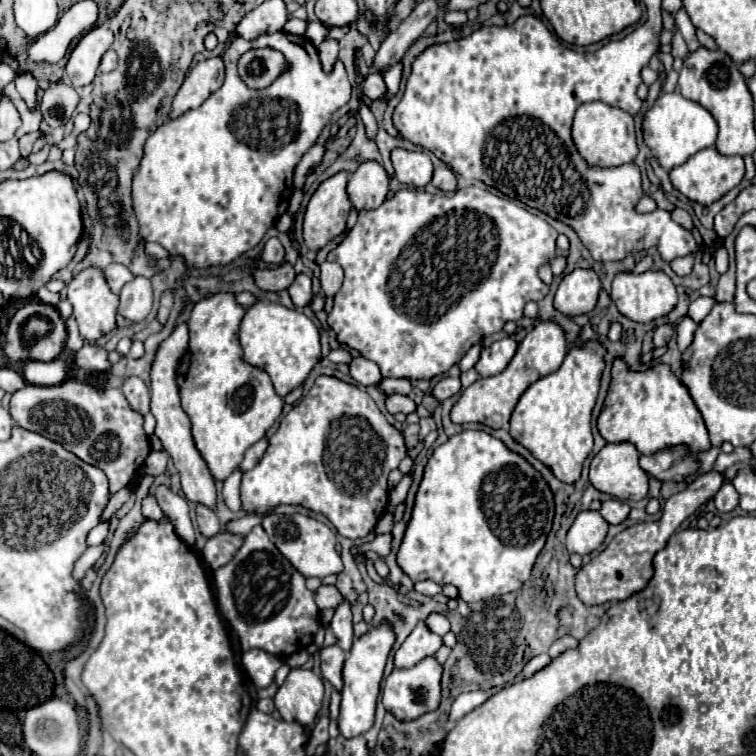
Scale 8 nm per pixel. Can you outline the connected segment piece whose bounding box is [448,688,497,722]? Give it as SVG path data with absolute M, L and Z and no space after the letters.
M488 688L488 690L474 690L474 692L464 692L464 694L460 694L460 696L454 700L454 704L452 704L452 710L450 710L448 720L450 720L450 722L460 720L460 718L466 716L468 712L472 712L476 706L484 704L486 698L496 692L496 688Z

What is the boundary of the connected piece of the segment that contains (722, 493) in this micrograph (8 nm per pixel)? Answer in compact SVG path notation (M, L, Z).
M724 482L724 486L714 496L714 504L718 512L732 512L738 506L738 492L730 482Z

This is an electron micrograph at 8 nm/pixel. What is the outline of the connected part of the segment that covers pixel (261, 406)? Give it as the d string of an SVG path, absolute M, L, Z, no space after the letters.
M214 294L214 296L202 298L194 306L192 318L188 320L190 346L188 346L188 352L182 356L182 362L178 368L182 408L192 422L194 444L200 456L206 460L214 480L226 480L240 466L246 450L266 436L266 430L282 414L282 406L284 406L284 398L280 398L274 392L270 376L242 360L242 348L238 342L238 326L242 316L244 316L244 308L236 304L234 294Z

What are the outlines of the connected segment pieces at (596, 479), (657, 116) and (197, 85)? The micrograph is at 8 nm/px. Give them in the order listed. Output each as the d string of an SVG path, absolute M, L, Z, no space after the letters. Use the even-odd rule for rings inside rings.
M630 442L606 444L590 462L592 486L618 500L642 500L648 492L648 476L638 466L638 456Z
M662 92L656 104L644 114L642 136L646 146L656 154L658 164L664 170L672 170L692 158L696 152L714 146L718 134L716 120L698 102L686 100L680 92Z
M210 58L200 64L196 64L184 78L184 84L180 86L172 110L170 120L178 118L180 114L198 108L214 90L222 86L224 80L224 62L222 58Z

